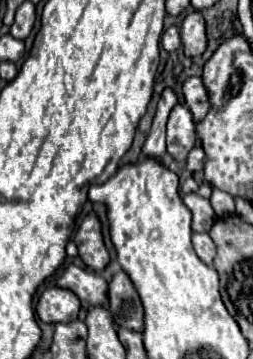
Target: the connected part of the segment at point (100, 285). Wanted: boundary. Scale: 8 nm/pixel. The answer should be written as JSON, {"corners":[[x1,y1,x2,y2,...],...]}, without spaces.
{"corners":[[69,265,55,279,53,285,73,291,79,297,81,307,87,309,87,311,93,305,105,305,107,303,107,279,101,273,81,269,77,265]]}

